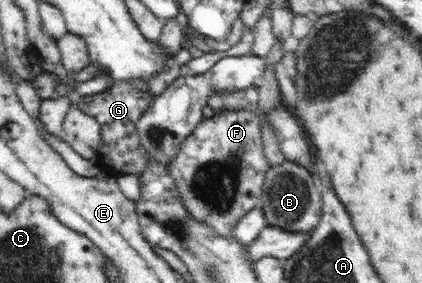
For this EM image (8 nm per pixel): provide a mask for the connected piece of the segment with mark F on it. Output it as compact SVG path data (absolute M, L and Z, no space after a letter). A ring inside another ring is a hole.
M247 110L215 111L210 119L197 124L195 131L181 143L179 153L170 163L170 173L176 182L179 196L189 210L191 218L207 224L215 234L231 237L235 224L250 209L261 205L264 180L271 165L264 155L262 143L262 123L260 119Z

